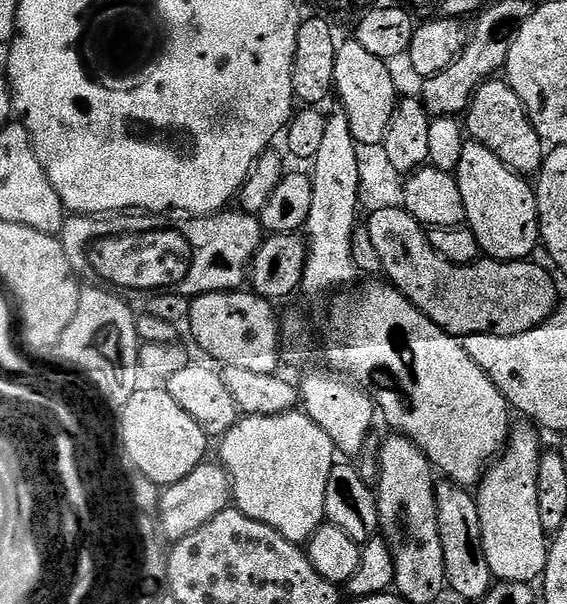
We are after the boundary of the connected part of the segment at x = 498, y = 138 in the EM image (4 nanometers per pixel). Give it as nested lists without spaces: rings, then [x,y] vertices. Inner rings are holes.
[[[493,79],[485,81],[472,97],[466,110],[466,133],[471,140],[477,141],[482,147],[494,151],[498,159],[507,169],[512,169],[521,175],[539,174],[544,166],[546,143],[534,131],[530,119],[526,115],[526,107],[513,89],[508,86],[507,80]]]

